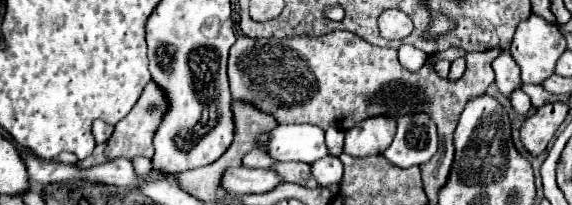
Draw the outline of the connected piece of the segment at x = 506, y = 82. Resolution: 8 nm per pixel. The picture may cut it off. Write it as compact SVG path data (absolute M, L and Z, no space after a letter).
M504 51L504 53L492 63L492 67L494 67L494 73L496 73L496 87L498 87L498 91L500 91L506 99L510 99L512 93L522 87L520 69L518 69L516 61L510 57L508 51Z

